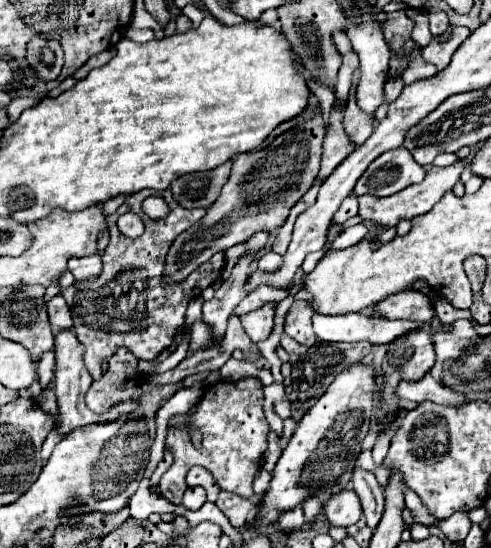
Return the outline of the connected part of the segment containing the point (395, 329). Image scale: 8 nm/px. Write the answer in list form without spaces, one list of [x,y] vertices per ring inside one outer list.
[[[313,314],[313,330],[321,342],[371,342],[383,344],[405,334],[409,328],[421,328],[419,322],[405,320],[383,320],[379,316],[367,314],[341,314],[341,316],[323,316]]]

